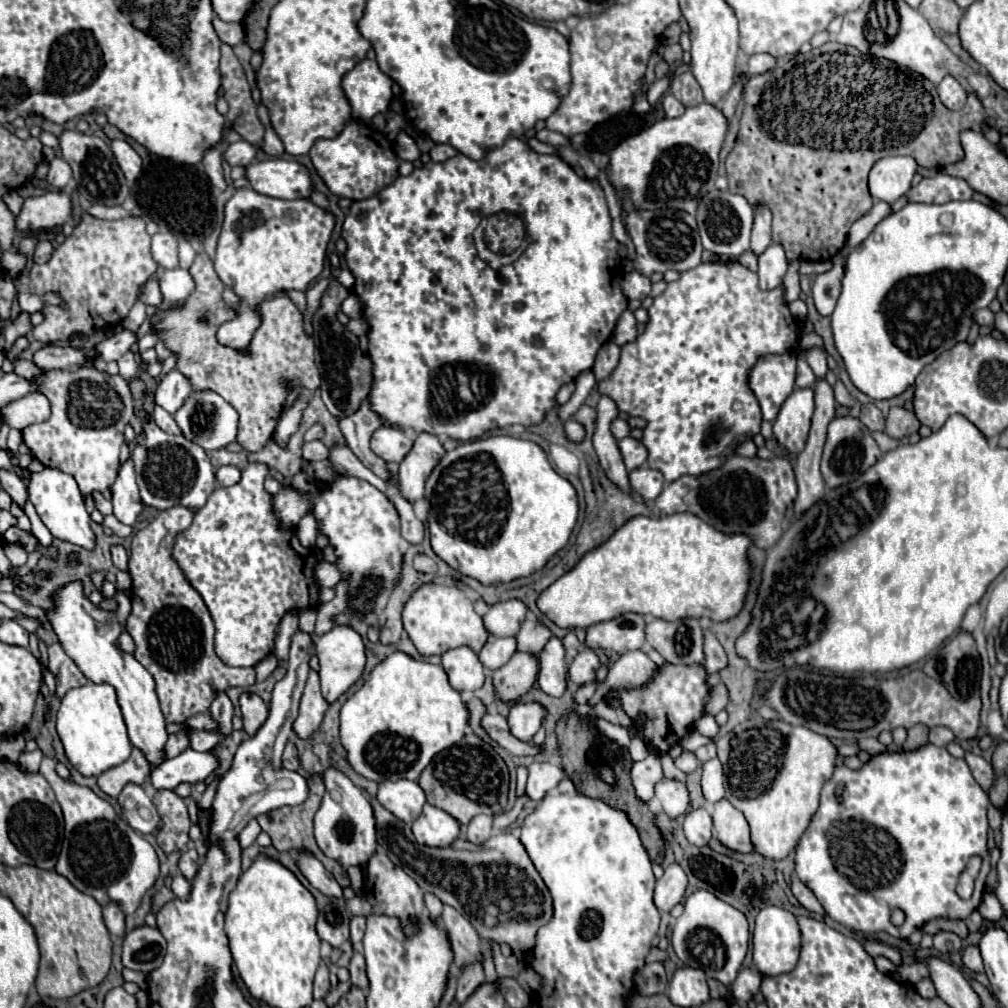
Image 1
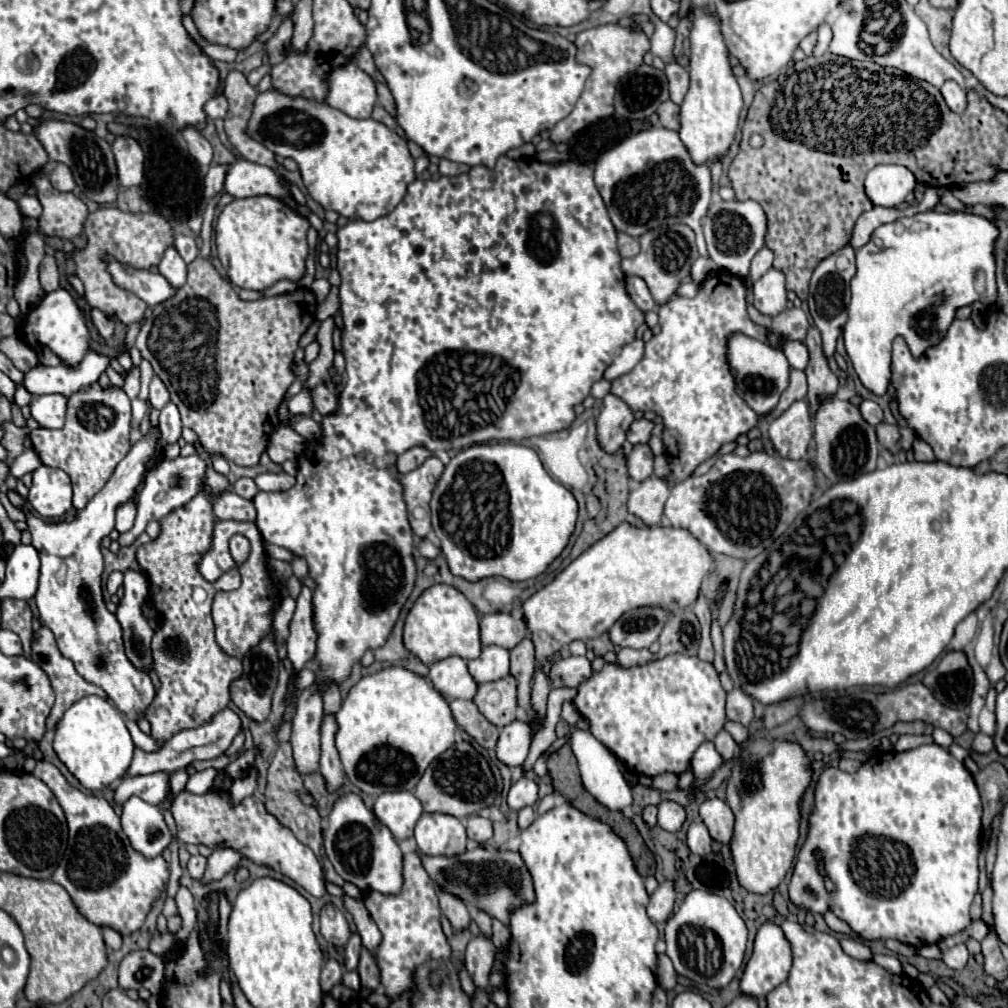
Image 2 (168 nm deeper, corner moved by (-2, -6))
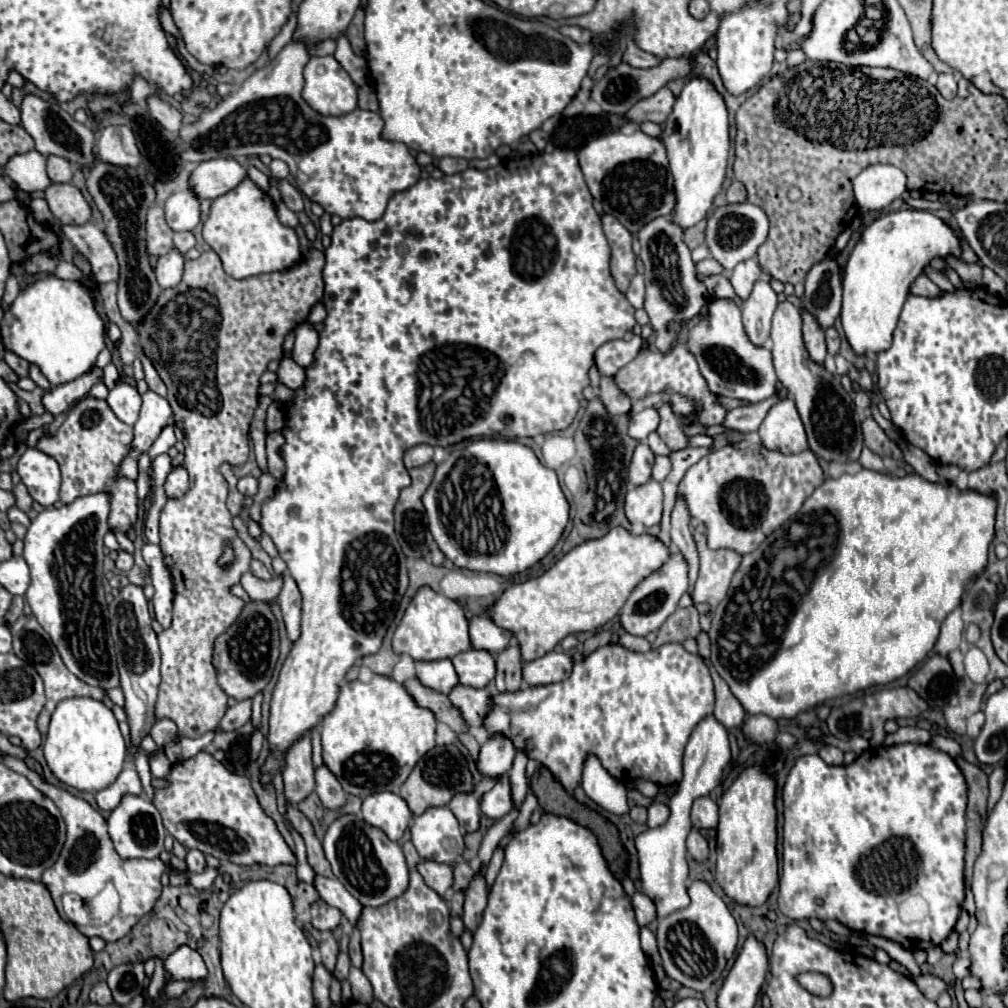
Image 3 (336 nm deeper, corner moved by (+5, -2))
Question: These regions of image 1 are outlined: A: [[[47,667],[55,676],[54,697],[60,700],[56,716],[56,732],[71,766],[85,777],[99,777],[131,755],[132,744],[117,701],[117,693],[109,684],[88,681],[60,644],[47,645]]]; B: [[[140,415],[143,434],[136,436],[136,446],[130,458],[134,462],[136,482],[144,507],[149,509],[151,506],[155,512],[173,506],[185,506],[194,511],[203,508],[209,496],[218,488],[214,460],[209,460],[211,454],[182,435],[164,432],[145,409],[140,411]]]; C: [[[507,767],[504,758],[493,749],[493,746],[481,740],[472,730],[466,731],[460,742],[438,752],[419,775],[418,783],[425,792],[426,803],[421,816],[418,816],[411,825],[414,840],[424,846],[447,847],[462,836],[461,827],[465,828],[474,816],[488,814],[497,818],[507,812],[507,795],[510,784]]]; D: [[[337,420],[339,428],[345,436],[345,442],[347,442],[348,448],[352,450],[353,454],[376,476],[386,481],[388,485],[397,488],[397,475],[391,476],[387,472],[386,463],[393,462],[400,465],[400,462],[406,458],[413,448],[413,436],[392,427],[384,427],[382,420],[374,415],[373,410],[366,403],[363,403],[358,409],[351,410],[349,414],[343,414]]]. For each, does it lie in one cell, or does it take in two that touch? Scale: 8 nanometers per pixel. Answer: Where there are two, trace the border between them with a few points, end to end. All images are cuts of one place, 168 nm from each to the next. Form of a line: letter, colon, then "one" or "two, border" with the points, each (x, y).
A: two, border (88, 683), (72, 687), (60, 701)
B: one
C: two, border (426, 803), (444, 809), (462, 825)
D: two, border (382, 426), (372, 434), (369, 440), (369, 447), (386, 462)

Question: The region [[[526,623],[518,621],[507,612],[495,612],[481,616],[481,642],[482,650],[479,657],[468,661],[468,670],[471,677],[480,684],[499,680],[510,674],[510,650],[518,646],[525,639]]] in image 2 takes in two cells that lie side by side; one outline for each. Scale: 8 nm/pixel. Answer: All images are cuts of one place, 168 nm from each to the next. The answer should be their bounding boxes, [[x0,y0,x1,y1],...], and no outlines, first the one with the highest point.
[[481,612,527,650],[468,645,510,685]]

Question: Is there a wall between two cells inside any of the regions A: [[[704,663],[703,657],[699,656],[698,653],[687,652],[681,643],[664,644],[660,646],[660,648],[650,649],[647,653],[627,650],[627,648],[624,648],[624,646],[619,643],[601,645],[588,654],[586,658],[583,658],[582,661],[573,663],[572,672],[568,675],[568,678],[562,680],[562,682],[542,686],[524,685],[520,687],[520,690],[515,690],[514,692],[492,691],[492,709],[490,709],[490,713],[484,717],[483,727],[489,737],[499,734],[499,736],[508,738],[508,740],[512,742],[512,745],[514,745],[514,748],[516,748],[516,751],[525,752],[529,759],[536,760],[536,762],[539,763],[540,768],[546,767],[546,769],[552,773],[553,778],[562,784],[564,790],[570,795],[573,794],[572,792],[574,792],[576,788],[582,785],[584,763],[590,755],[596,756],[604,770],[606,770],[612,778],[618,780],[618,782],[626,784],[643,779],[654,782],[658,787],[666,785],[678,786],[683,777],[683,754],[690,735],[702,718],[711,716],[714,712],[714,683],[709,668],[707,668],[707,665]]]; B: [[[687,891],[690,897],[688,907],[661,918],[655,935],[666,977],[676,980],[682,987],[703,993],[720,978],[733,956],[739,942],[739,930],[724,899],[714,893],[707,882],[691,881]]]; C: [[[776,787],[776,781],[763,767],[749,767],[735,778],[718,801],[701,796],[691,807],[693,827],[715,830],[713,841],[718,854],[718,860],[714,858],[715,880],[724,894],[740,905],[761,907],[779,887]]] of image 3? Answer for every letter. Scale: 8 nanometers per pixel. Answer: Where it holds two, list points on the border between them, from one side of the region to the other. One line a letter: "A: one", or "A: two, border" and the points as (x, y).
A: one
B: one
C: two, border (717, 801), (718, 821), (715, 830)

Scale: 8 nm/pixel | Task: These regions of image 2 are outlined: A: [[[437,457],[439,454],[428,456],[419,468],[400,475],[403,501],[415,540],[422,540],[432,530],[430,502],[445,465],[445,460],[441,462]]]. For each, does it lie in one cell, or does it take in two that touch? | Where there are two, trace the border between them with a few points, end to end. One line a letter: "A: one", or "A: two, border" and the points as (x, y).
A: one

